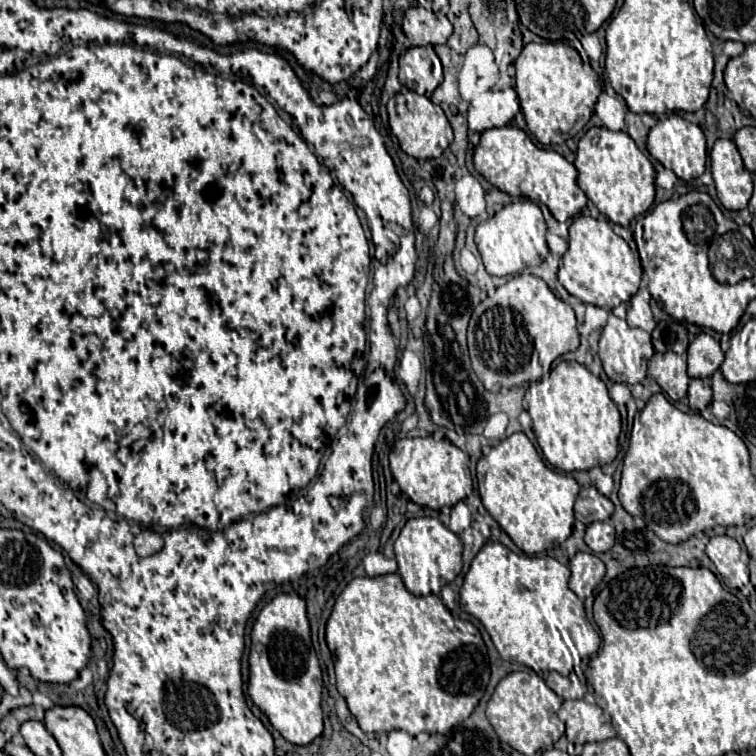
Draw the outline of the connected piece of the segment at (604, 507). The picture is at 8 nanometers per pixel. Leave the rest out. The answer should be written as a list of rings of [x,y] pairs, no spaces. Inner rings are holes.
[[[592,485],[582,487],[574,505],[574,515],[578,521],[582,521],[584,525],[590,525],[596,521],[610,521],[612,513],[614,513],[614,505],[608,497],[598,493],[596,487]]]

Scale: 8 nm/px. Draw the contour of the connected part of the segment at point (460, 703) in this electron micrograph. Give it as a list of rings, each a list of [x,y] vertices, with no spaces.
[[[388,573],[388,575],[382,575],[382,577],[358,577],[358,579],[352,579],[346,585],[346,589],[342,591],[342,595],[334,603],[334,611],[332,611],[332,615],[330,615],[328,623],[326,623],[326,643],[328,643],[330,653],[334,655],[338,691],[346,699],[346,705],[348,705],[350,713],[356,717],[360,729],[366,731],[366,733],[388,733],[388,731],[400,729],[400,731],[406,731],[410,735],[418,735],[422,731],[426,731],[430,735],[432,733],[444,735],[452,727],[456,727],[460,721],[466,721],[472,715],[472,711],[476,709],[476,705],[482,699],[482,695],[486,691],[486,685],[490,681],[488,651],[486,651],[486,645],[482,641],[480,631],[471,622],[462,620],[451,611],[448,611],[438,595],[414,597],[412,593],[408,593],[398,573]]]

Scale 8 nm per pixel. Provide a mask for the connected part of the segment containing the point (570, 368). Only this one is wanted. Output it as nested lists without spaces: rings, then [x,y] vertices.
[[[562,361],[548,377],[530,383],[524,395],[526,411],[532,417],[536,441],[556,469],[560,471],[588,471],[612,463],[618,455],[618,435],[621,415],[608,395],[606,385],[594,377],[584,365],[576,361]]]

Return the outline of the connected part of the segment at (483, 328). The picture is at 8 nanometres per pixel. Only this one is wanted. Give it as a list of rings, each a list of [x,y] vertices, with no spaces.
[[[530,273],[516,275],[506,285],[498,287],[492,297],[484,299],[472,311],[472,319],[468,325],[468,349],[470,349],[474,373],[492,393],[500,391],[502,387],[524,385],[532,379],[542,377],[542,361],[538,347],[548,347],[548,357],[550,361],[554,361],[558,355],[574,351],[578,345],[580,345],[580,335],[576,331],[576,317],[572,307],[566,305],[562,299],[556,299],[556,295],[548,289],[544,281]]]

